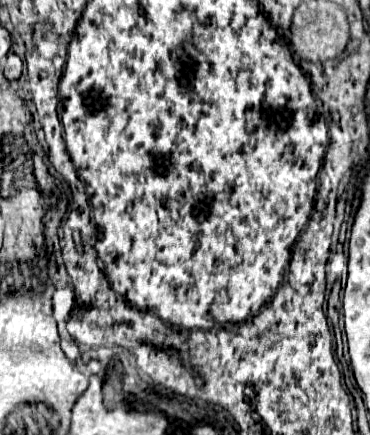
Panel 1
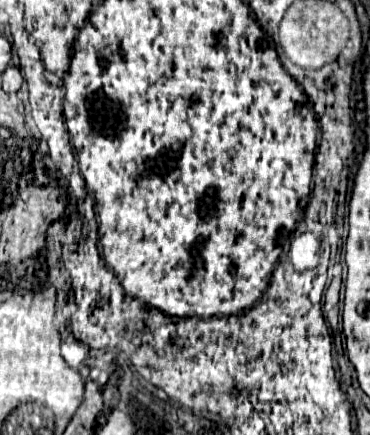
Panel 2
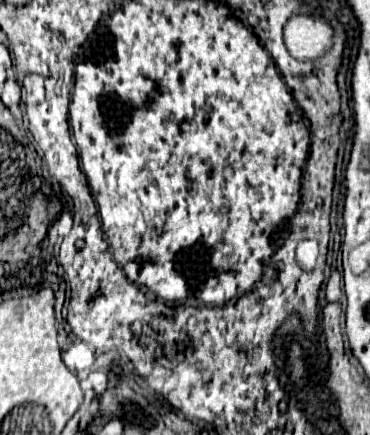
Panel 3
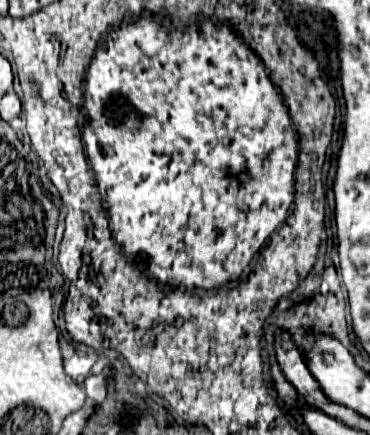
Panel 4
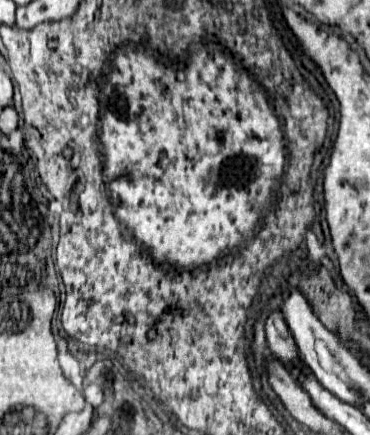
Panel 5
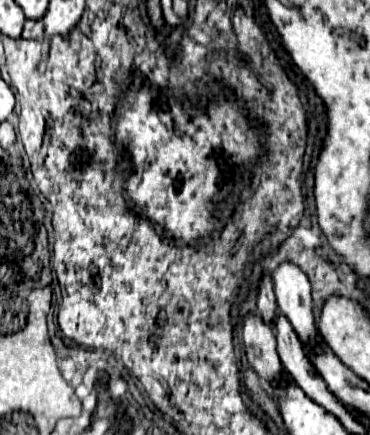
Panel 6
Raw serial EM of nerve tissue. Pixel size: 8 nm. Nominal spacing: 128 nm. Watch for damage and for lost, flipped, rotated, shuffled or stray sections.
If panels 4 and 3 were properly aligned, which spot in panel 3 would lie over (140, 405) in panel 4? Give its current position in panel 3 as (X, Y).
(140, 405)

